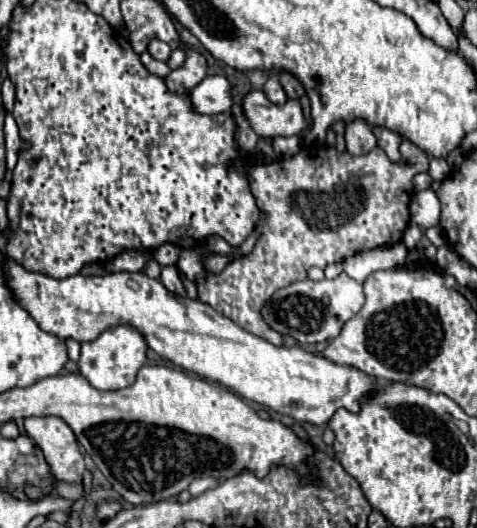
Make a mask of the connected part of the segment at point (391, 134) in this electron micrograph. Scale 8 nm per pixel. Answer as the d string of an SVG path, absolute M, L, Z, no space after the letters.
M371 127L375 137L377 137L377 145L387 153L387 157L391 161L399 161L401 159L401 153L399 153L399 145L401 141L405 139L403 135L387 129L387 127Z

